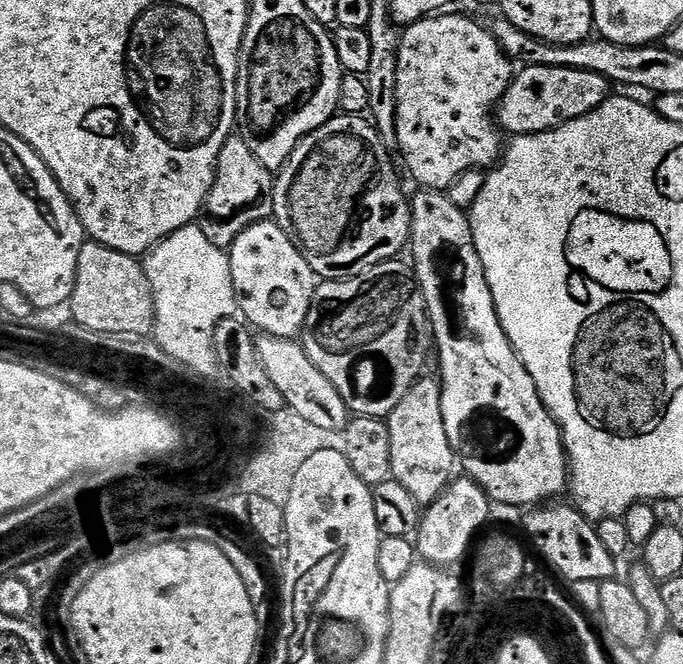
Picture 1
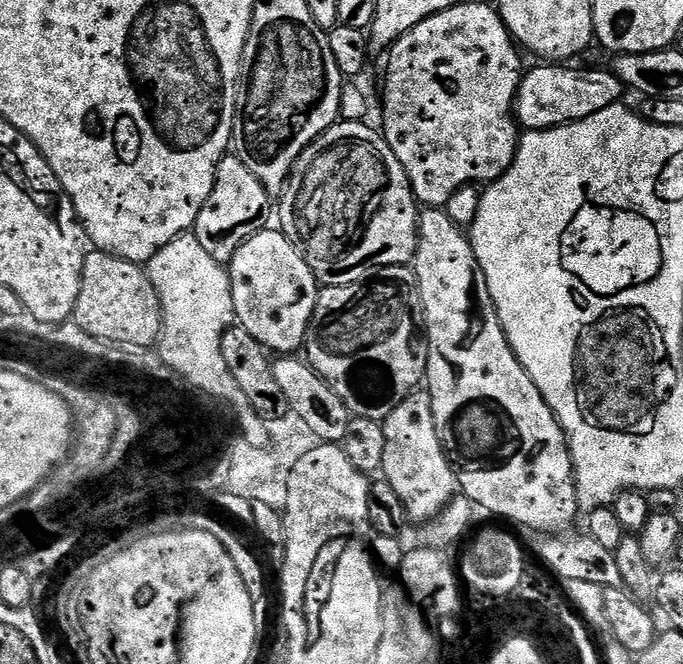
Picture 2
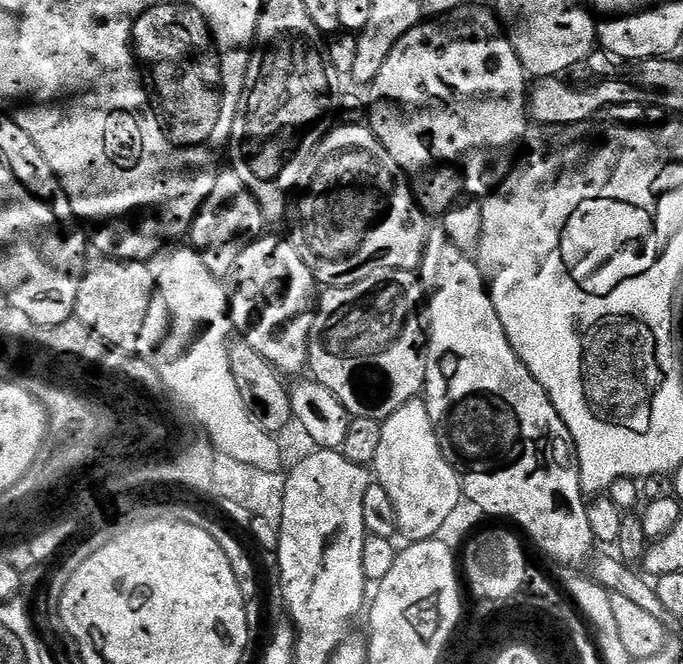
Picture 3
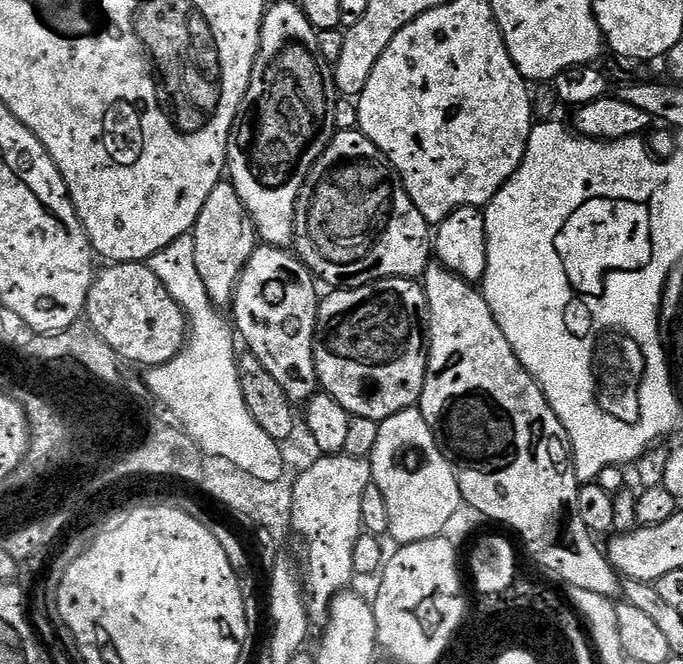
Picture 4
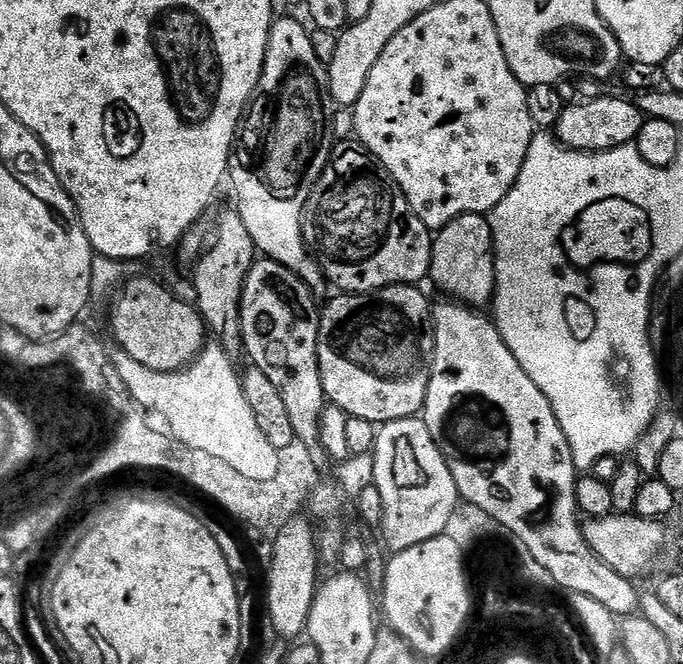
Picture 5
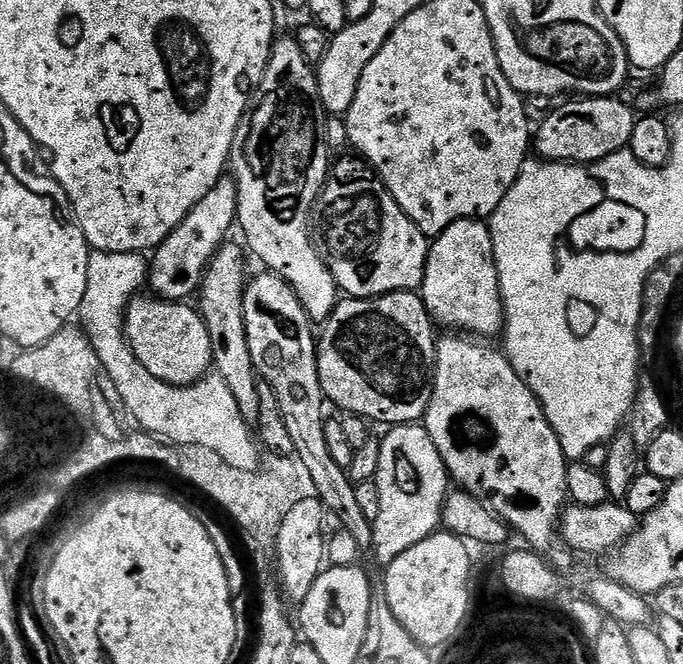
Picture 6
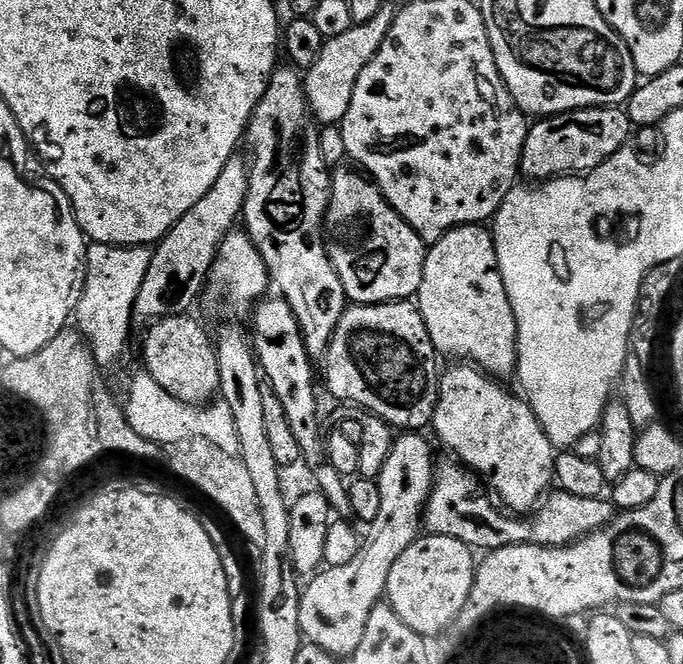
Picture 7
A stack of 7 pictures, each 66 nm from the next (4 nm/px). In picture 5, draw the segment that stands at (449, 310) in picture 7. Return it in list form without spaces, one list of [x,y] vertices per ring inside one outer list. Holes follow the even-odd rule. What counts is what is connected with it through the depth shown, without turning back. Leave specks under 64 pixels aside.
[[[462,214],[458,218],[454,218],[454,222],[450,222],[444,228],[439,229],[439,231],[435,233],[432,242],[432,270],[430,273],[430,280],[433,280],[433,282],[436,283],[446,295],[448,295],[445,297],[451,298],[453,301],[461,304],[467,304],[477,310],[483,309],[485,307],[483,304],[491,305],[493,303],[496,294],[496,253],[492,242],[492,226],[487,215]]]

